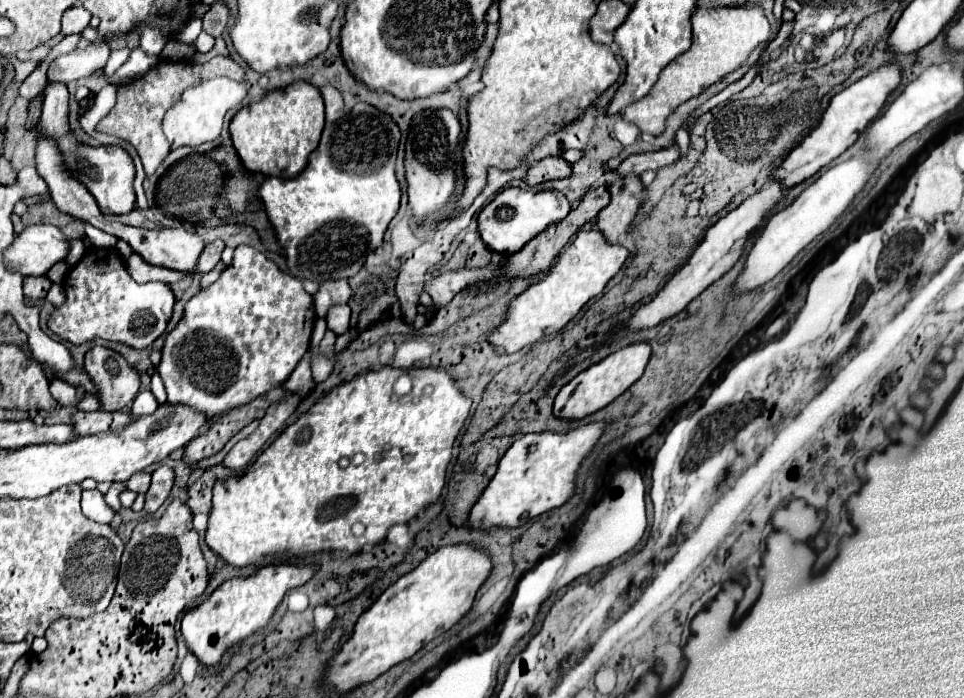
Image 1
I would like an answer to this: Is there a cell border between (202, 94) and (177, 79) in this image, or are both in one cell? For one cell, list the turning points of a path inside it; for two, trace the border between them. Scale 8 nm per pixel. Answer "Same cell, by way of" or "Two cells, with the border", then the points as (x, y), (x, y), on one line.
Two cells, with the border (171, 147), (169, 140), (163, 133), (162, 122), (164, 116), (169, 112), (169, 109), (172, 109), (180, 101), (185, 89), (201, 83)

